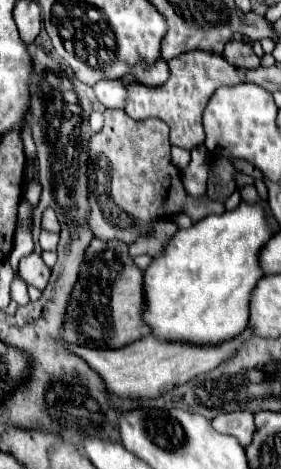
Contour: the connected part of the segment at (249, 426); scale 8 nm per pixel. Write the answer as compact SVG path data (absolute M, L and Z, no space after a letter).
M249 411L223 413L213 419L213 427L219 433L227 433L227 435L237 437L239 443L243 447L247 447L253 439L253 433L255 433L255 419L253 419L253 413L249 413Z

